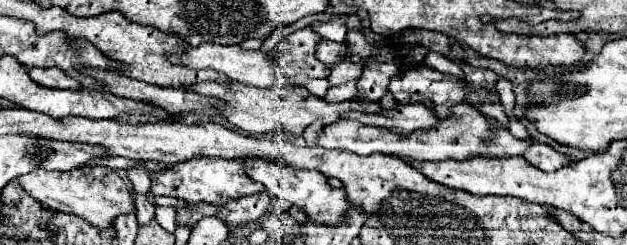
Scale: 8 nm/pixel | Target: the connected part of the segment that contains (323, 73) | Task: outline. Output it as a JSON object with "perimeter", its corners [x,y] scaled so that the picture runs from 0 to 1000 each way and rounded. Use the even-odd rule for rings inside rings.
{"perimeter":[[[493,102],[467,127],[464,143],[451,151],[439,192],[439,290],[455,298],[455,314],[486,339],[490,322],[518,322],[528,298],[528,273],[512,257],[502,216],[506,184],[512,176],[512,143],[502,135]]]}

